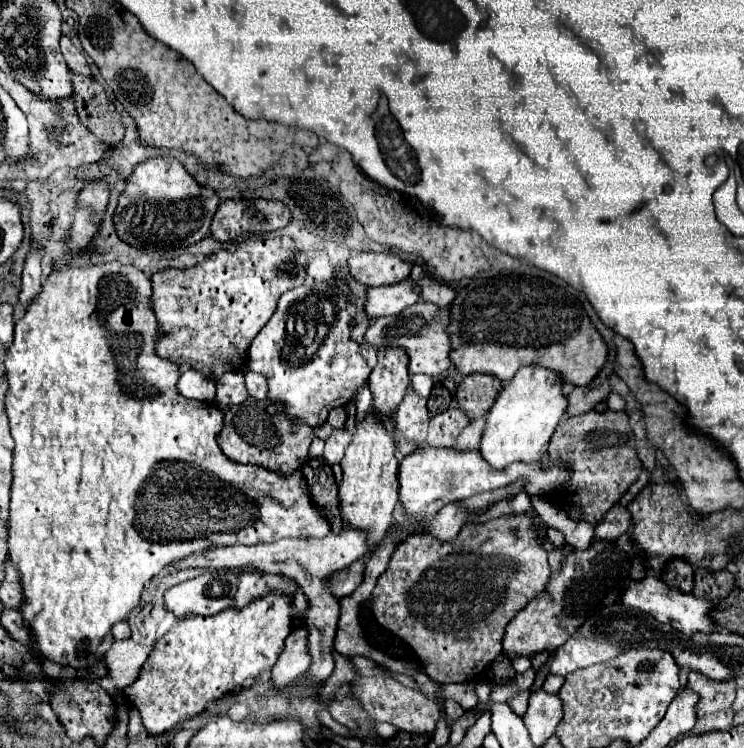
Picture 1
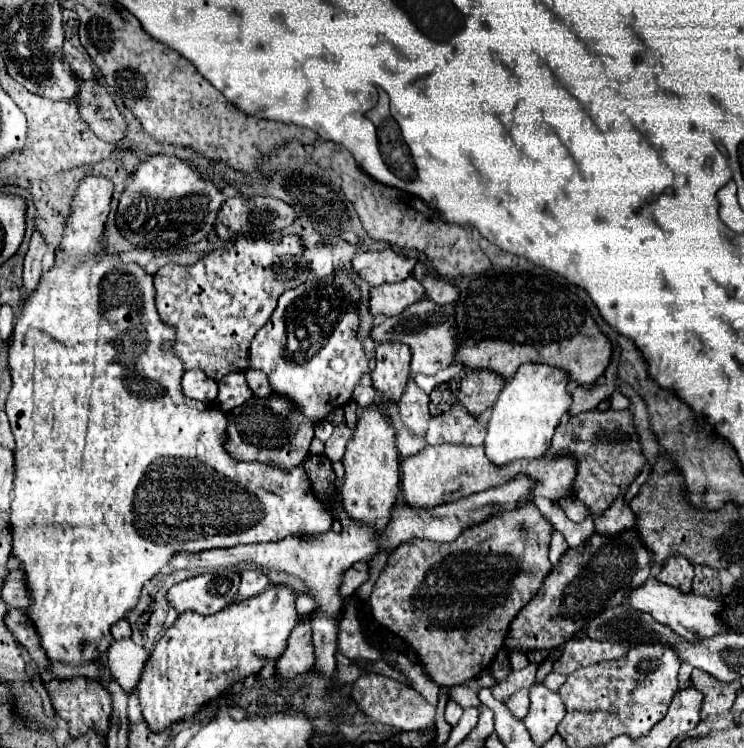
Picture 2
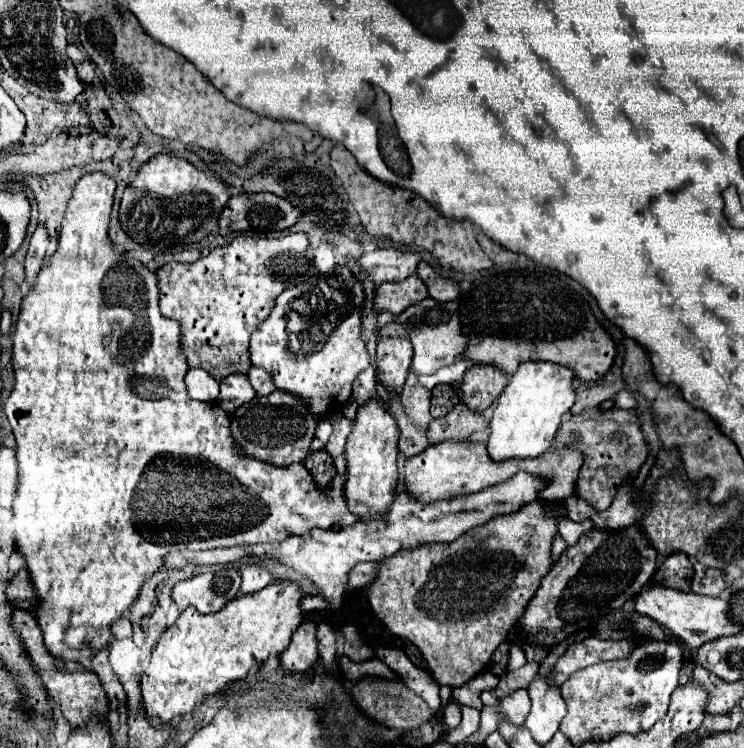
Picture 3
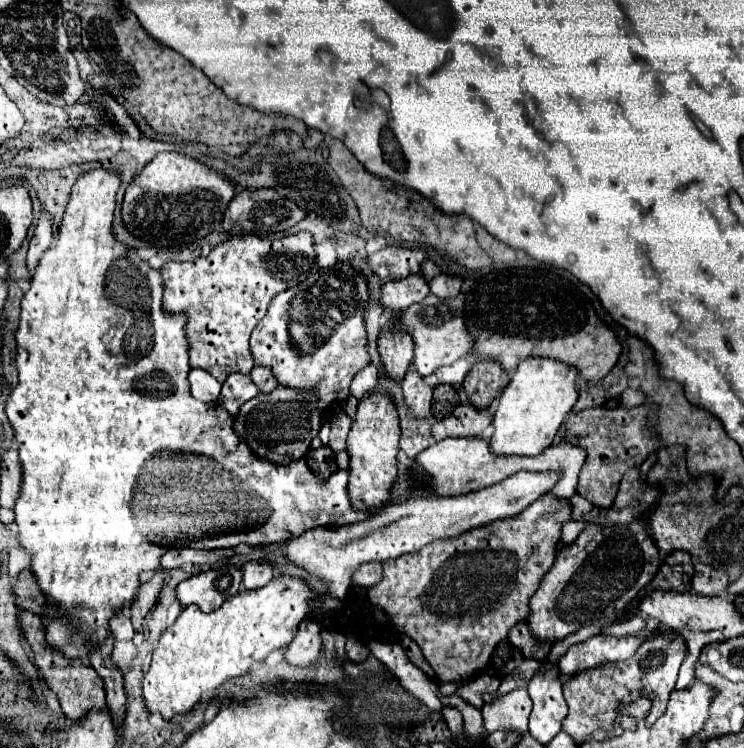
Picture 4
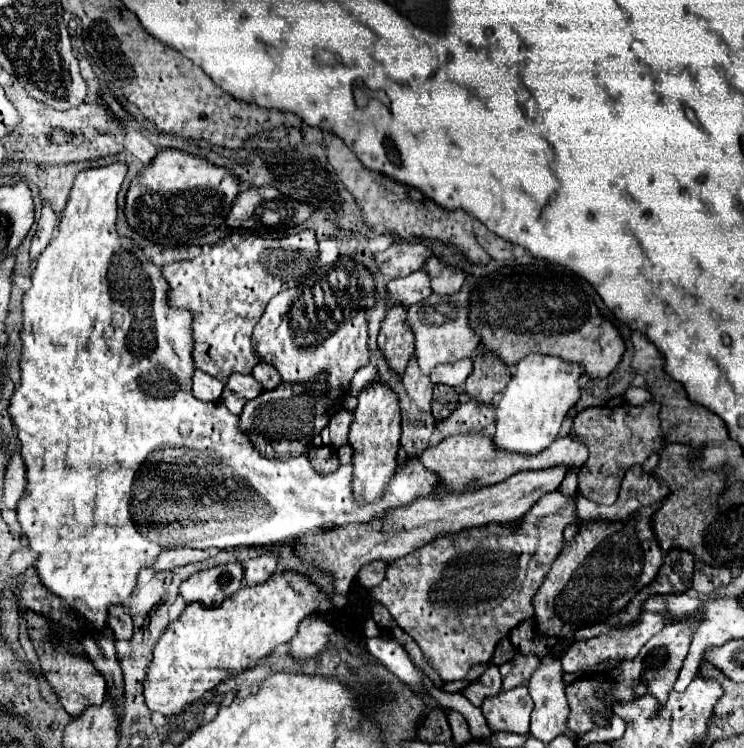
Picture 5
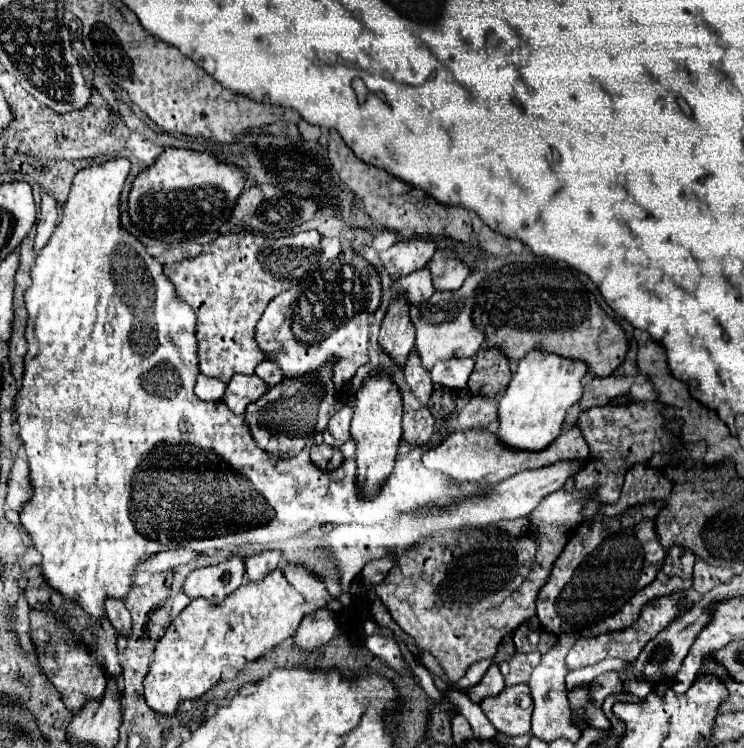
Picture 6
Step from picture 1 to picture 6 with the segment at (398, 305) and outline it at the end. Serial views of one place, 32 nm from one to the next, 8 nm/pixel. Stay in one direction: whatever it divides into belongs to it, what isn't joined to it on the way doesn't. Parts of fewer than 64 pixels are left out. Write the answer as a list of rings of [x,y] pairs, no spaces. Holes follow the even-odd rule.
[[[424,268],[420,272],[412,272],[410,276],[400,278],[398,282],[392,284],[392,290],[396,294],[408,292],[408,300],[412,300],[412,304],[414,302],[416,304],[418,302],[424,302],[424,300],[428,300],[436,292],[436,288],[432,284],[432,274],[430,274],[428,268]]]

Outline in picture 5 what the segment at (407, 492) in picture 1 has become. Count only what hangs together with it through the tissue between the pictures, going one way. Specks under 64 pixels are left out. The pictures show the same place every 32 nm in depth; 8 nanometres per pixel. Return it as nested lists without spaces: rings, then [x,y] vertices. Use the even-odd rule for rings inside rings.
[[[482,432],[476,434],[456,434],[444,438],[440,444],[426,448],[420,454],[420,462],[428,466],[434,472],[440,472],[448,484],[456,484],[456,488],[464,488],[464,484],[476,484],[478,488],[498,484],[500,480],[506,480],[508,476],[522,472],[522,470],[532,470],[532,456],[528,454],[514,454],[514,452],[504,452],[498,450],[492,442],[490,436],[484,436]]]

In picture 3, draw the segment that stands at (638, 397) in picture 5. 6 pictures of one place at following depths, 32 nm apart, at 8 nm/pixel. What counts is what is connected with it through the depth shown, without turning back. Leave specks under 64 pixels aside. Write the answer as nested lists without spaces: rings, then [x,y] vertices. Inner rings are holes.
[[[622,390],[618,396],[616,396],[616,406],[618,408],[634,408],[636,406],[636,396],[632,394],[632,390]]]

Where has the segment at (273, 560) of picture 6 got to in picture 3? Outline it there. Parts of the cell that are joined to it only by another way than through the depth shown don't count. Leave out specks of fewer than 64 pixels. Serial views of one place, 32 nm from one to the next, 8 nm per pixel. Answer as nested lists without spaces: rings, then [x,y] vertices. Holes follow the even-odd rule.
[[[246,566],[242,570],[240,594],[248,594],[248,592],[262,590],[264,586],[270,584],[270,580],[272,580],[272,574],[264,566]]]

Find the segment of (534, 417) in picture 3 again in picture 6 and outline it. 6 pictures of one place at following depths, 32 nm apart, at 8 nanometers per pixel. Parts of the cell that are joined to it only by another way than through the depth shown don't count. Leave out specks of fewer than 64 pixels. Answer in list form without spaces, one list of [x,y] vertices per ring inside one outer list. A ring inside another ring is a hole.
[[[530,350],[518,362],[512,380],[500,398],[498,438],[510,448],[546,448],[560,436],[568,408],[582,398],[582,378],[586,372],[588,366],[582,360],[570,360],[550,352]]]

